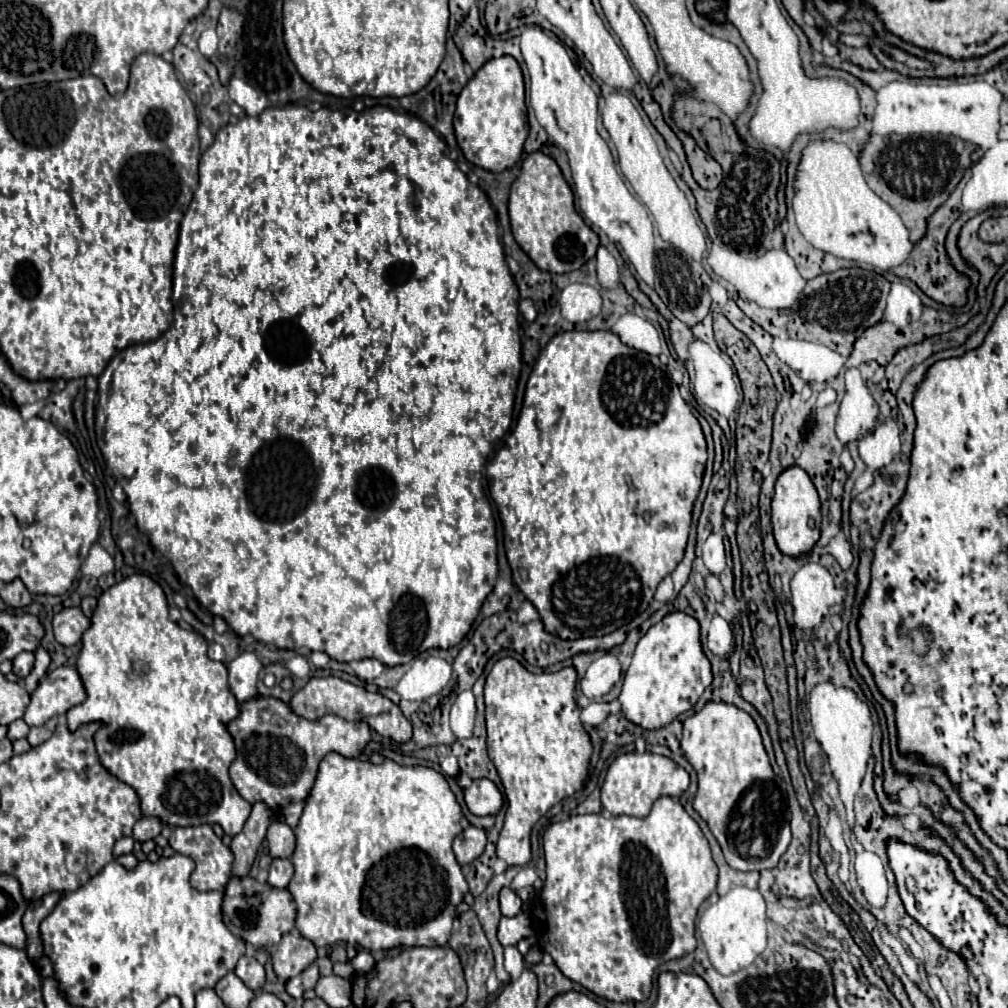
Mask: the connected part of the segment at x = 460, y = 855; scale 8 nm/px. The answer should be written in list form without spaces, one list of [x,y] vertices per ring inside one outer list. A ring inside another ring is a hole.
[[[467,826],[453,842],[453,852],[459,864],[469,864],[471,860],[479,858],[487,844],[487,832],[483,828]]]

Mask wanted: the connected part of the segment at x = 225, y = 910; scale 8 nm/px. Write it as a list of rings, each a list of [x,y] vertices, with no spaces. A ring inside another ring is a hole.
[[[233,876],[223,892],[221,902],[221,916],[225,926],[231,930],[233,936],[241,938],[243,942],[251,944],[255,950],[275,946],[283,934],[295,928],[295,902],[289,890],[279,890],[269,886],[267,882],[261,884],[251,876]]]

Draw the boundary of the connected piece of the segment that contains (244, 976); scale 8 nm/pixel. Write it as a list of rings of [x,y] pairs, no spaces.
[[[245,954],[245,956],[239,958],[237,968],[235,968],[235,974],[251,990],[257,990],[257,988],[261,988],[265,984],[265,970],[263,970],[263,966],[251,954]]]

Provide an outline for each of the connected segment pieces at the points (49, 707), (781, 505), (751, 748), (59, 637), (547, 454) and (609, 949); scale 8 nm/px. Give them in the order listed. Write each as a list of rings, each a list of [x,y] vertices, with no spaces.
[[[59,666],[49,672],[31,696],[23,720],[29,726],[43,726],[49,718],[67,714],[69,708],[87,698],[79,672],[71,666]]]
[[[791,466],[785,470],[775,484],[775,496],[771,502],[773,512],[773,534],[777,540],[777,546],[787,556],[801,556],[813,550],[813,546],[819,540],[819,526],[821,526],[821,510],[819,510],[819,496],[817,490],[807,476],[805,470],[799,466]]]
[[[707,702],[701,712],[683,722],[681,748],[699,776],[693,808],[709,824],[727,864],[741,872],[775,868],[791,842],[791,812],[785,792],[777,786],[755,720],[737,706]]]
[[[65,608],[53,618],[55,640],[63,646],[77,644],[89,626],[91,620],[81,612],[81,608]]]
[[[609,330],[557,334],[535,362],[535,368],[527,382],[517,426],[506,437],[504,447],[493,456],[487,466],[489,492],[497,504],[499,518],[505,528],[505,552],[513,570],[513,580],[539,610],[545,630],[565,640],[577,640],[583,636],[605,636],[639,616],[653,600],[657,584],[683,560],[693,502],[697,500],[707,462],[707,444],[699,420],[681,398],[679,386],[669,376],[667,366],[661,364],[657,356],[649,356],[625,346],[617,338],[617,334]]]
[[[665,796],[653,804],[651,814],[645,818],[611,816],[611,814],[585,814],[585,816],[571,816],[563,822],[551,824],[543,836],[543,846],[545,846],[545,860],[547,860],[547,878],[545,878],[543,890],[537,896],[537,902],[533,908],[535,928],[537,928],[539,944],[543,946],[543,950],[547,950],[553,956],[557,968],[567,978],[583,984],[587,990],[595,992],[601,998],[607,998],[611,1002],[643,1002],[643,1000],[647,1000],[655,968],[695,950],[695,946],[697,946],[697,940],[695,940],[697,910],[703,904],[703,900],[717,886],[717,864],[711,858],[709,842],[703,836],[699,824],[685,812],[685,808],[681,806],[679,800]]]

